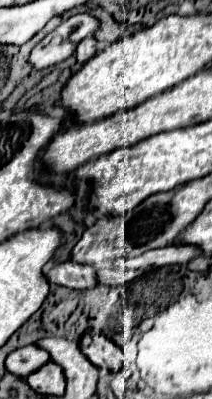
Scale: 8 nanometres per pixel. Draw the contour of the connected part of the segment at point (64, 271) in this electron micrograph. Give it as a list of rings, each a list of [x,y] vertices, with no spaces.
[[[64,261],[50,267],[44,277],[50,285],[64,285],[68,289],[84,290],[98,285],[94,267],[74,261]]]

